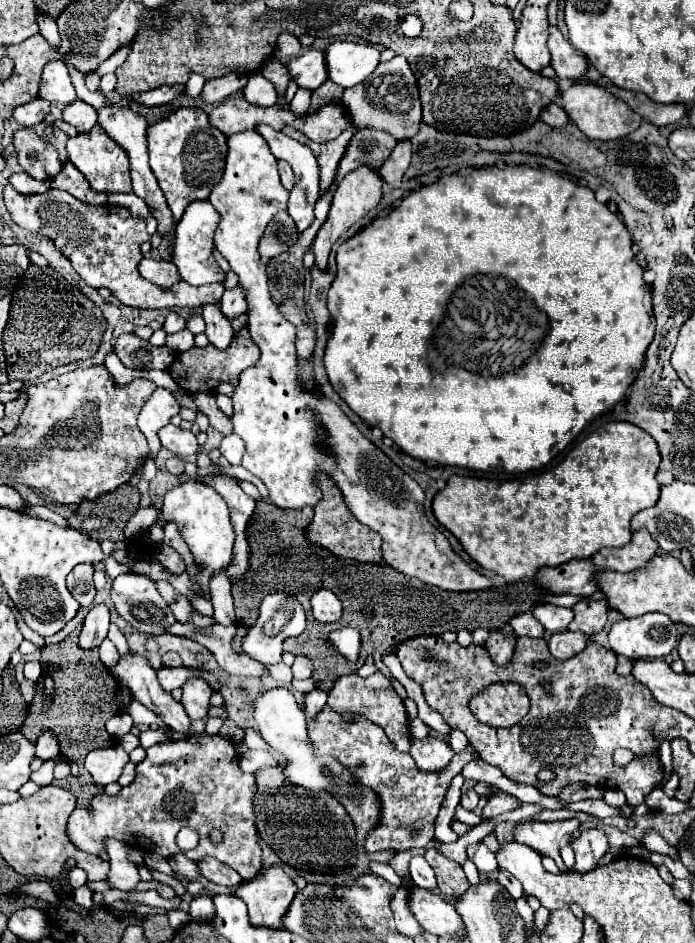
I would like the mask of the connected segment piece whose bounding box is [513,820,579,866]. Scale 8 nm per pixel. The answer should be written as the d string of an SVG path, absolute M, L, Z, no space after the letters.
M577 820L563 822L519 822L513 828L513 840L525 844L539 852L541 856L549 856L559 866L559 848L569 842L569 834L579 828Z

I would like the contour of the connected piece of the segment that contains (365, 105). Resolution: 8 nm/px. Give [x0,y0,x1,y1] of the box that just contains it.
[343,56,421,140]

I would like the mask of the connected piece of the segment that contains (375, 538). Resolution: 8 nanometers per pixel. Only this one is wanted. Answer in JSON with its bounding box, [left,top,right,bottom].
[305,472,383,564]

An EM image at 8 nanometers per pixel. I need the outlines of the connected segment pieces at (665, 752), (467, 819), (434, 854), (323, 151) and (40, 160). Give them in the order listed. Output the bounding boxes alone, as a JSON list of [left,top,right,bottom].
[[657,738,673,788],[455,804,483,826],[425,846,469,898],[281,128,353,194],[13,128,61,180]]

